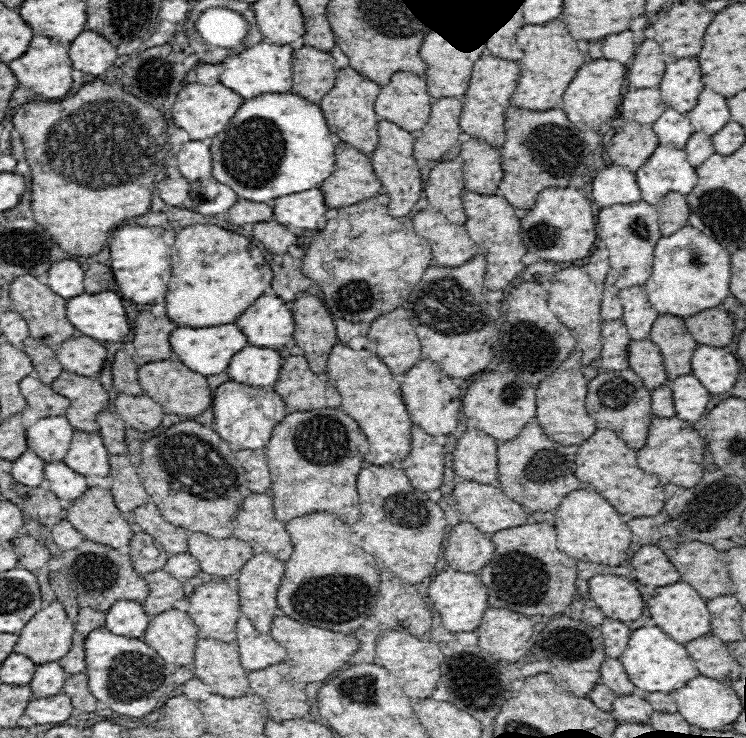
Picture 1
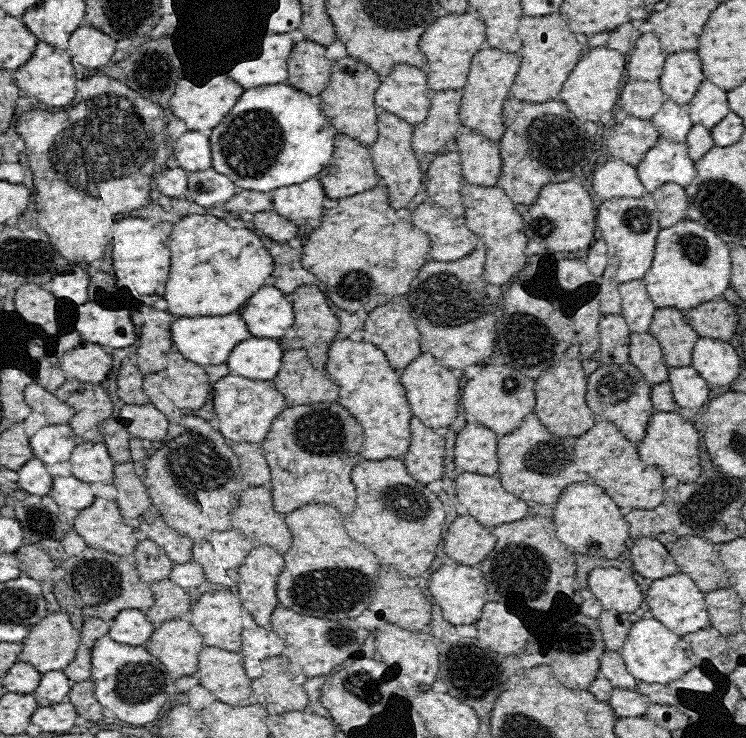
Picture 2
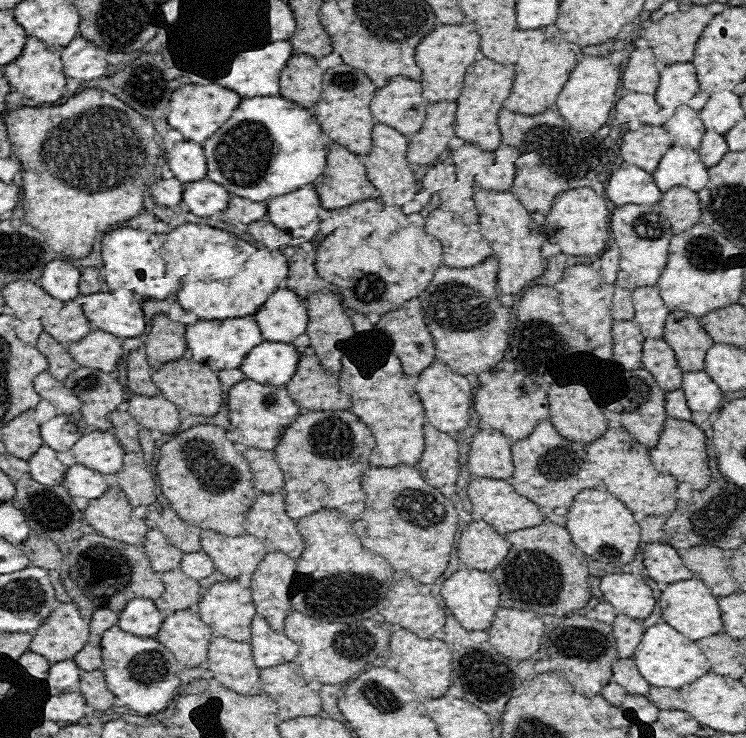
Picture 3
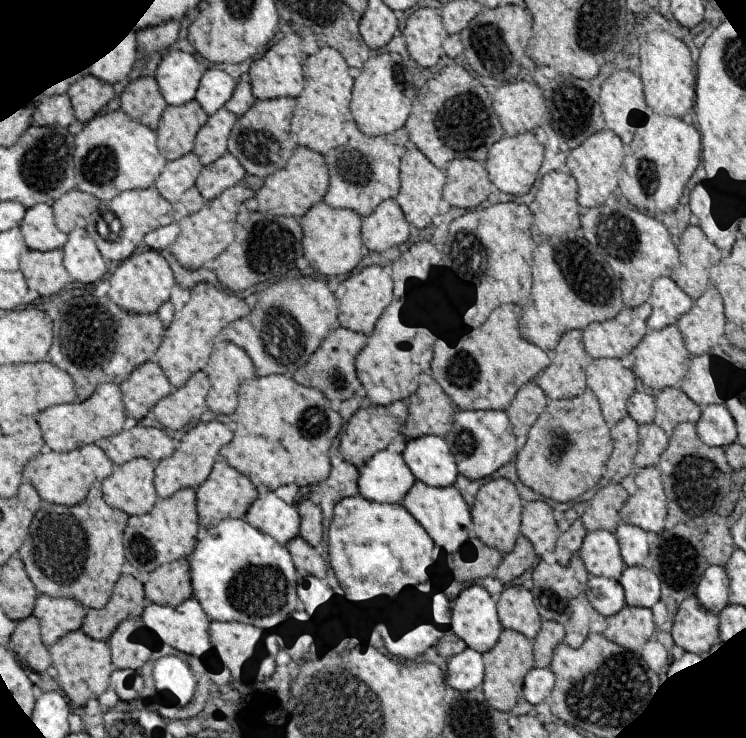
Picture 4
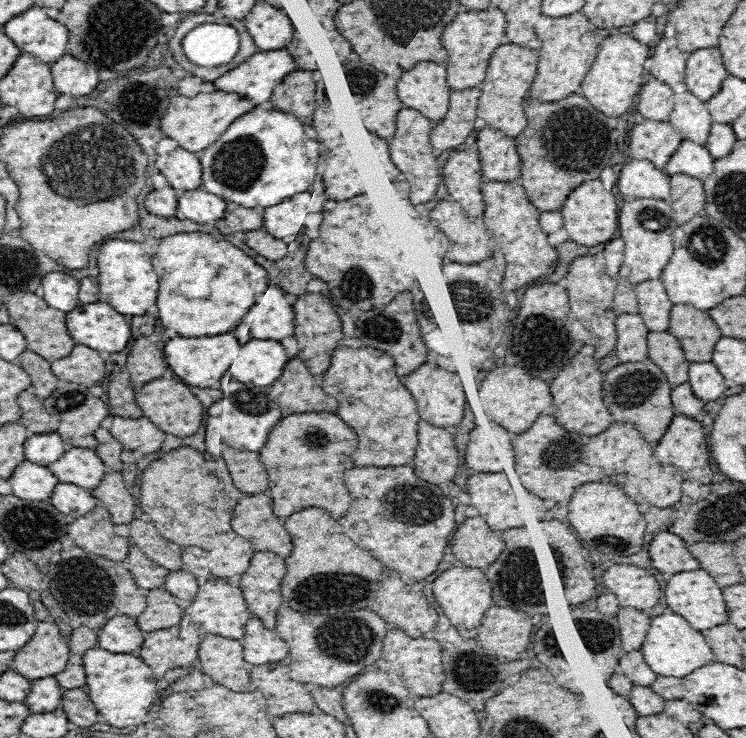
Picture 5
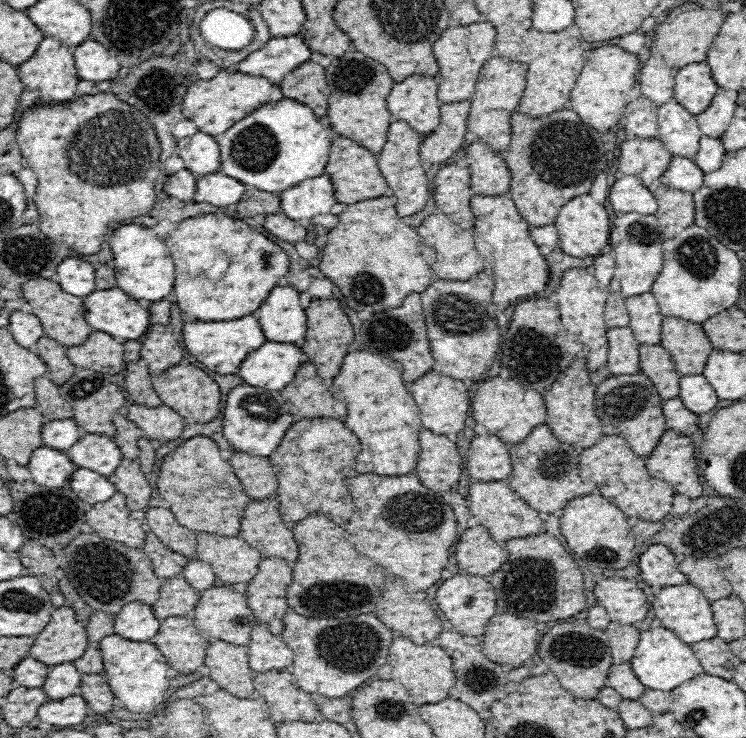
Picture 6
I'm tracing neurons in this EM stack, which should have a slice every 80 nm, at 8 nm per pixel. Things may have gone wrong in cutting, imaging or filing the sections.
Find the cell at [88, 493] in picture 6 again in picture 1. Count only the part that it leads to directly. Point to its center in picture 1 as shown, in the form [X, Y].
[64, 482]

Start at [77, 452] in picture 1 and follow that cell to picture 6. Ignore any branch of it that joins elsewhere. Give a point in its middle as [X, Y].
[99, 453]

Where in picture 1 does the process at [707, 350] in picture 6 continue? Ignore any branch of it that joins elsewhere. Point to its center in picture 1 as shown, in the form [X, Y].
[669, 333]

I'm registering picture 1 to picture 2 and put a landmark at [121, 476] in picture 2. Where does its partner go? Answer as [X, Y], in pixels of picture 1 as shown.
[119, 468]

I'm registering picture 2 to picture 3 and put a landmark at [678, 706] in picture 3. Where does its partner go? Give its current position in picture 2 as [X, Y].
[667, 701]

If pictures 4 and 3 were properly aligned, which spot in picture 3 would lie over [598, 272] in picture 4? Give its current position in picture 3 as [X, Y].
[336, 606]

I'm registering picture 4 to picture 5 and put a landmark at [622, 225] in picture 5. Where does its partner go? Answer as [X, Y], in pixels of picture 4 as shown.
[131, 245]

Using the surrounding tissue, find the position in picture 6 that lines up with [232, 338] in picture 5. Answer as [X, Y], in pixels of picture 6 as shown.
[249, 323]

